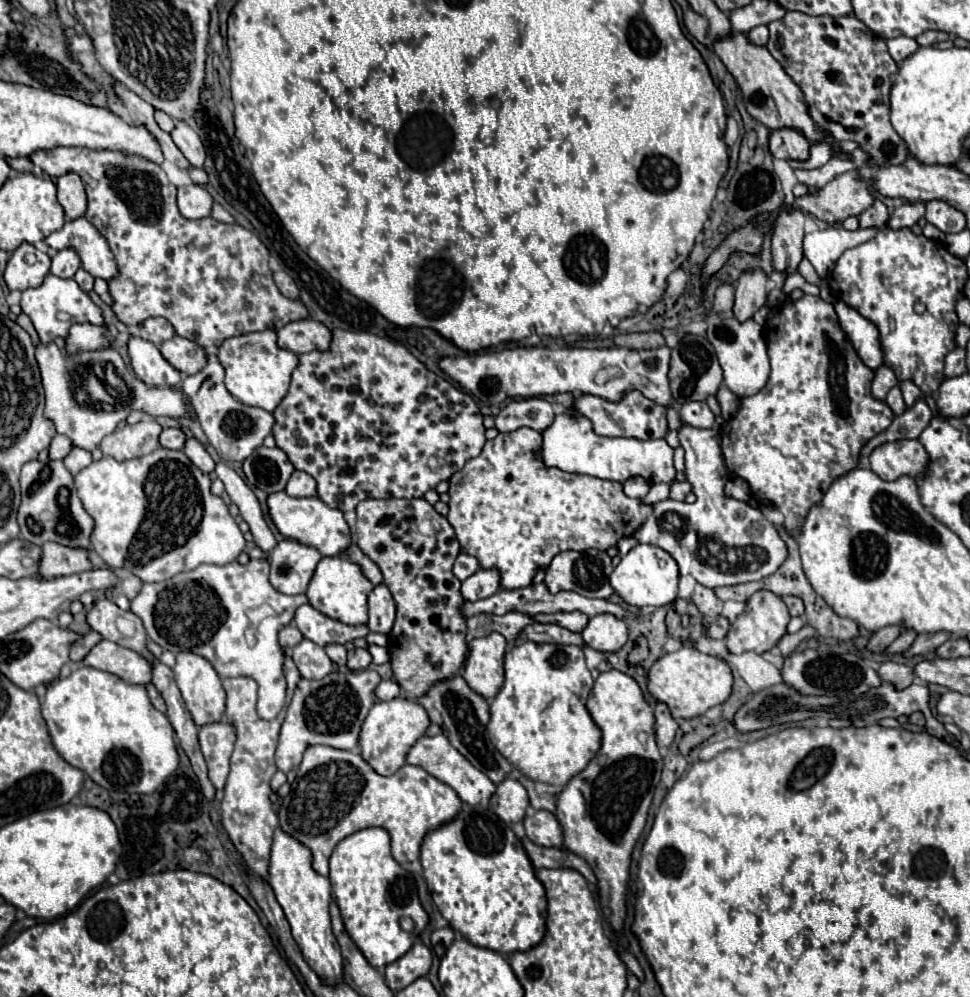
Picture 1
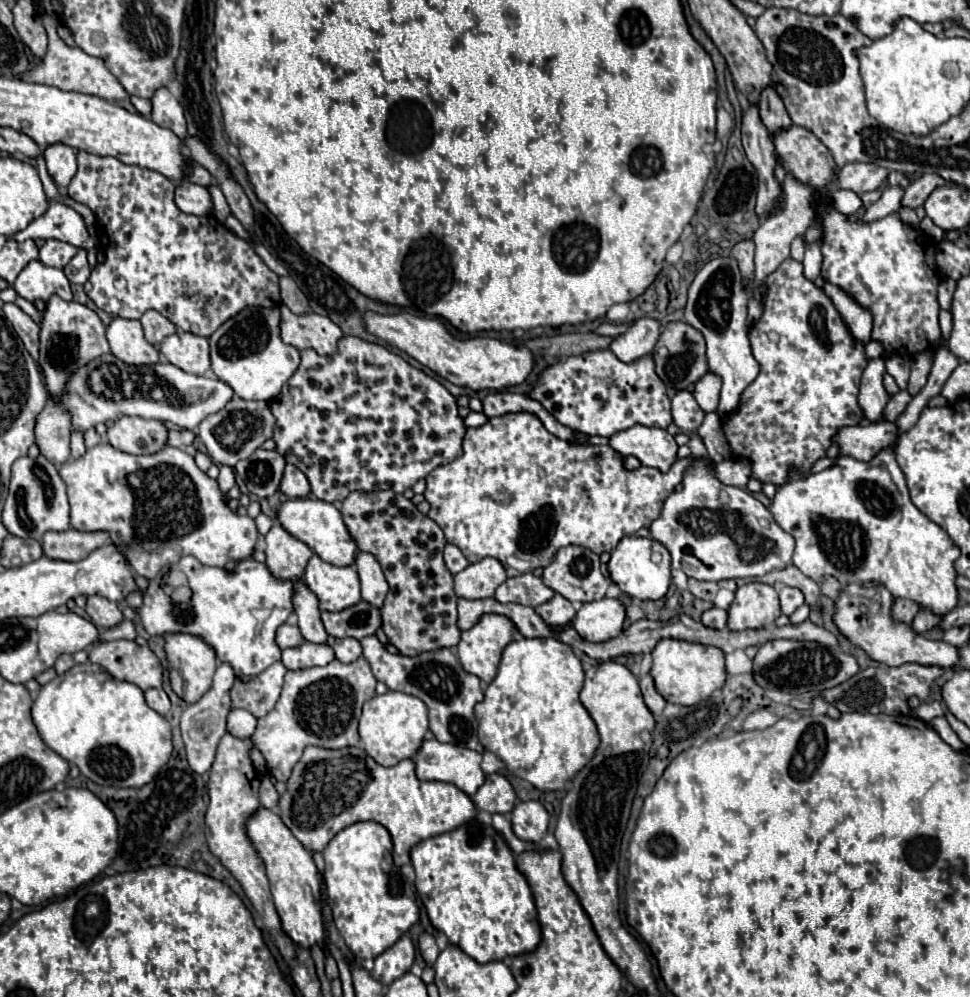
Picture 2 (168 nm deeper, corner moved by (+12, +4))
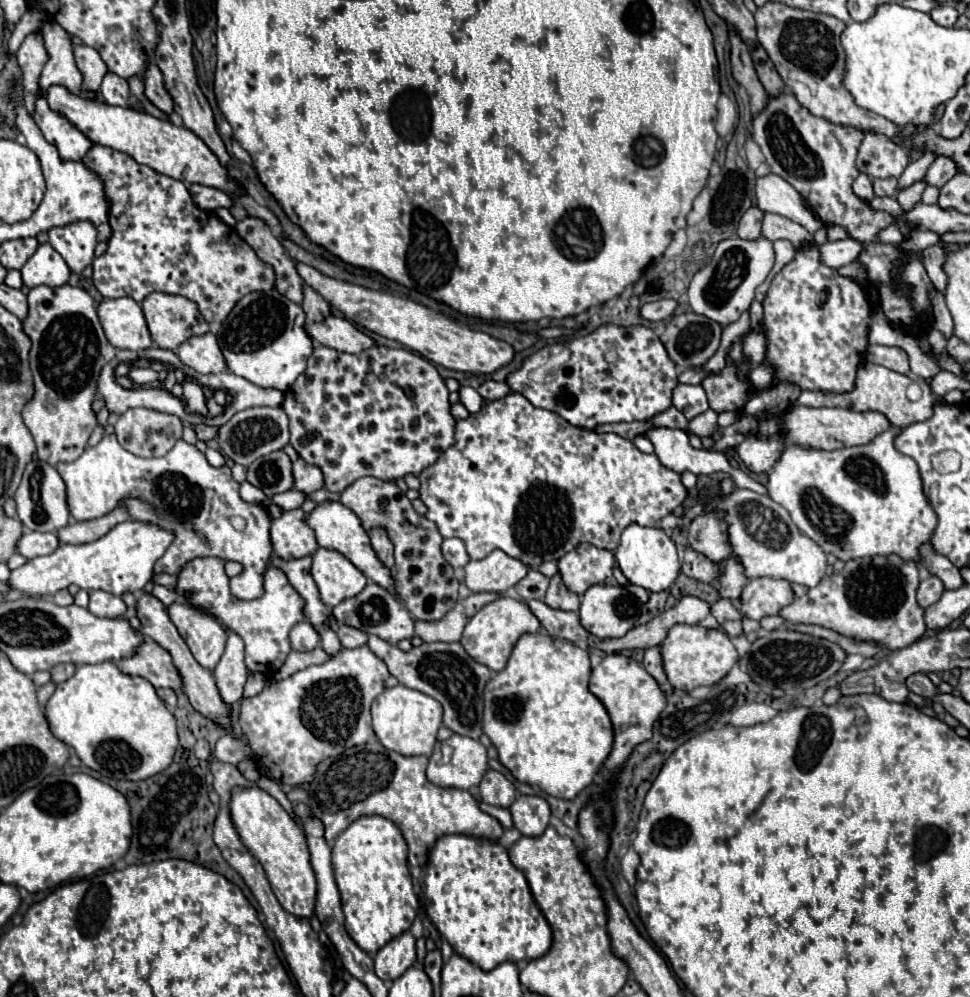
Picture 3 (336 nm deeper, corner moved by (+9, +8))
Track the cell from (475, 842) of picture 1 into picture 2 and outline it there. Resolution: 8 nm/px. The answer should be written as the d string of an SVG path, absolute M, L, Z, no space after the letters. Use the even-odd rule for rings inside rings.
M474 818L452 832L438 834L422 840L410 850L410 860L416 870L416 890L426 906L430 922L436 930L444 932L452 944L466 952L476 962L502 960L506 956L516 956L530 952L540 942L540 924L534 906L532 890L526 878L518 872L514 854L510 852L506 840L486 822Z

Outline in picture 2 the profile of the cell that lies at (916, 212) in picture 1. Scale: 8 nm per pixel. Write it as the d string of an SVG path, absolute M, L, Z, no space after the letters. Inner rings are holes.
M922 174L918 180L914 180L906 192L904 192L904 198L902 198L902 206L908 206L908 208L918 208L924 204L924 200L930 196L932 190L944 186L946 182L936 176L936 174Z

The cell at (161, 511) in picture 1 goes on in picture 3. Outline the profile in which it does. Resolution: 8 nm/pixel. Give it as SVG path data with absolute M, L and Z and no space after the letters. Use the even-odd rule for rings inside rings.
M105 434L97 446L89 446L75 462L61 462L57 464L57 472L61 474L65 486L67 486L67 506L75 520L93 520L107 512L111 512L117 504L125 504L131 510L131 518L159 524L161 528L173 530L175 540L167 548L167 552L157 560L155 572L157 574L177 574L189 560L193 558L205 558L205 556L217 556L221 560L235 560L243 566L243 571L230 579L230 590L233 596L241 600L255 600L263 596L263 574L269 568L271 560L271 538L269 538L269 526L271 518L267 508L243 502L239 496L239 482L233 480L229 466L213 468L205 454L199 452L193 444L187 444L185 440L179 440L165 456L161 458L141 458L131 452L127 452L115 438L115 434ZM240 517L245 526L231 526L231 518Z

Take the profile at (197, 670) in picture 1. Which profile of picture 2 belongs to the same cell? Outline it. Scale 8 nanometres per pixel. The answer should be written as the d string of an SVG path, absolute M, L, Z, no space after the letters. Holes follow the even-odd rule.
M168 634L164 650L166 650L166 662L168 662L168 674L170 674L172 690L186 704L198 702L210 690L212 676L214 676L216 666L218 666L214 650L204 640L190 636L190 634Z

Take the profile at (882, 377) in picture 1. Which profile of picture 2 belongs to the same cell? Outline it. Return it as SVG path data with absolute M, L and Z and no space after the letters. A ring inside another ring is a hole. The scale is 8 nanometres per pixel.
M874 358L868 362L864 374L862 374L862 382L860 382L860 394L858 394L858 404L864 412L864 416L874 422L882 416L882 410L888 402L888 394L882 386L882 376L884 376L884 364L882 358Z

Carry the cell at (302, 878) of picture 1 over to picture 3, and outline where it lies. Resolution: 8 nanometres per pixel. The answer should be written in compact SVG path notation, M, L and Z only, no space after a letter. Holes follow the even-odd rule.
M257 784L247 788L237 786L231 790L229 814L241 842L263 866L267 880L281 906L295 916L311 918L315 910L317 882L313 868L309 864L309 850L305 844L305 836L301 828L295 824L295 820L283 810L283 806L271 794L261 790Z

